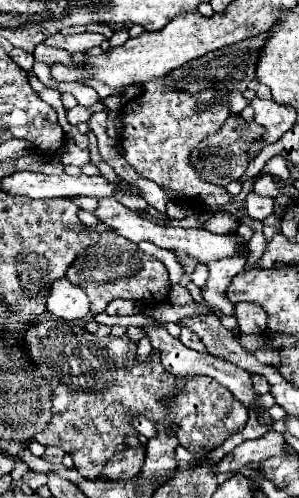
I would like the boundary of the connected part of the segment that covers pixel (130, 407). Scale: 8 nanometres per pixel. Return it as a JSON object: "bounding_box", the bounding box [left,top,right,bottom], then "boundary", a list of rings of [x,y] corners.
{"bounding_box":[24,318,248,480],"boundary":[[[60,318],[38,320],[38,324],[34,322],[24,330],[26,356],[40,372],[44,372],[44,378],[48,380],[52,390],[52,418],[48,422],[48,428],[36,434],[34,440],[44,446],[62,448],[66,454],[72,456],[74,468],[80,472],[80,476],[88,480],[100,476],[104,464],[116,452],[126,448],[126,436],[138,436],[136,428],[132,426],[134,416],[150,416],[150,420],[156,424],[168,424],[176,432],[178,442],[192,454],[198,454],[202,450],[216,450],[230,434],[240,432],[248,420],[248,410],[240,402],[236,402],[234,396],[230,396],[228,388],[216,384],[216,380],[208,376],[174,376],[164,370],[160,362],[160,352],[150,352],[148,360],[140,362],[136,348],[138,344],[130,340],[128,334],[110,334],[100,338],[88,332],[84,326]]]}

